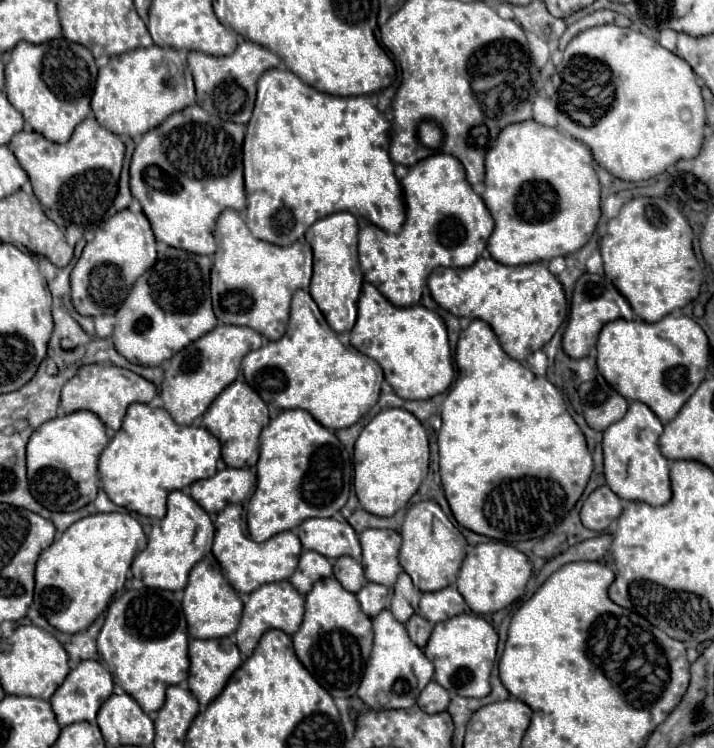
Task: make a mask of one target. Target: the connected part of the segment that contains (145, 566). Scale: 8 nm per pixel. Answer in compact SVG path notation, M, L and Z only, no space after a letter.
M172 491L168 495L168 513L160 521L160 531L150 533L148 547L138 553L132 563L132 573L138 575L138 579L142 579L146 587L152 589L184 589L190 569L204 557L208 531L214 531L208 513L186 491Z

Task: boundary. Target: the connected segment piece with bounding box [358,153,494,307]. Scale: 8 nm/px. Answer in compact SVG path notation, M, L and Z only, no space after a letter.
M436 153L430 155L408 169L408 175L400 181L406 205L406 223L398 235L388 235L378 227L361 228L358 233L358 259L364 279L396 307L416 305L422 297L422 289L432 269L436 267L468 267L472 265L482 251L486 249L486 241L494 229L494 219L486 209L480 195L476 195L466 181L464 167L454 155Z

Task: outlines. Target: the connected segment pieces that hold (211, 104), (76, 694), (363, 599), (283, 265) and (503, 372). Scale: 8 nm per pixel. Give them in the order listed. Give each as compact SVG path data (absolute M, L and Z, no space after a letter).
M252 41L240 43L238 49L226 57L212 57L200 51L188 53L188 67L194 75L198 105L202 109L208 109L208 113L212 113L214 117L220 117L232 123L250 121L254 99L256 99L256 81L264 71L278 67L278 63L280 63L278 55L274 55L270 49Z
M82 661L74 671L68 673L64 683L56 689L56 693L50 699L50 705L61 728L76 721L88 721L94 725L100 705L110 695L112 695L112 675L104 669L104 665L100 661Z
M366 583L358 593L356 593L358 601L360 601L360 607L366 615L370 617L376 617L382 609L388 609L390 607L390 601L388 601L388 589L384 585L378 585L378 583Z
M226 209L218 221L213 232L216 239L216 253L214 253L214 267L212 267L212 279L210 279L210 293L212 293L212 305L218 321L226 325L246 325L262 333L268 341L276 341L284 335L288 325L288 313L290 313L290 299L294 291L307 289L313 274L313 252L310 245L295 242L290 247L272 245L268 241L252 237L250 229L246 227L244 219L238 211Z
M470 319L470 327L466 331L460 333L457 346L454 353L454 360L456 366L456 376L453 385L447 392L444 405L442 405L442 426L438 431L438 450L439 450L439 472L441 477L442 489L444 495L448 499L448 505L452 509L452 515L461 527L466 527L474 533L492 537L496 541L526 541L526 539L536 539L536 537L544 537L550 529L558 527L560 521L568 515L568 511L576 505L576 501L580 499L580 495L584 493L584 487L590 479L590 475L594 470L594 463L588 447L586 447L586 439L584 433L580 431L580 427L576 424L574 419L570 417L566 403L564 403L564 395L550 383L546 376L546 370L543 368L543 347L530 353L526 357L524 363L510 359L496 335L492 333L492 327L488 323L484 323L482 319Z

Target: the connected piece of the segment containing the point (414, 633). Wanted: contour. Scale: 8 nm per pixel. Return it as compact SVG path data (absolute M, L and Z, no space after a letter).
M414 613L414 615L408 619L408 623L406 623L406 631L408 631L410 639L412 639L420 649L424 649L424 645L428 643L428 637L430 637L430 633L432 633L432 627L434 627L434 623L430 623L428 619L420 617L418 613Z

